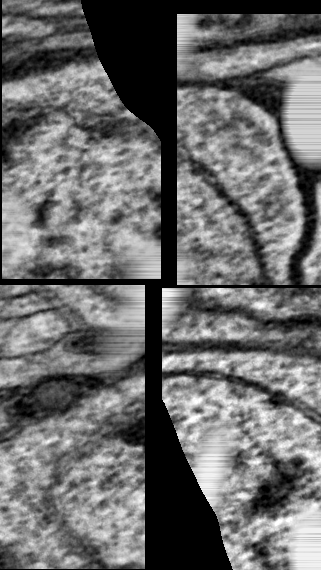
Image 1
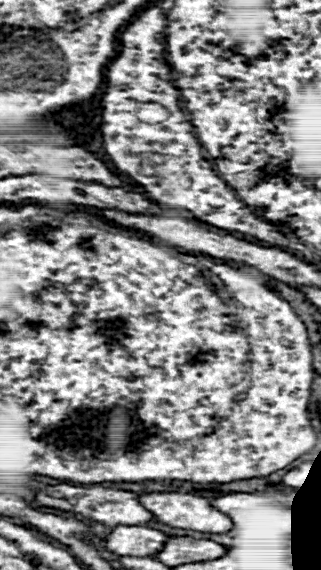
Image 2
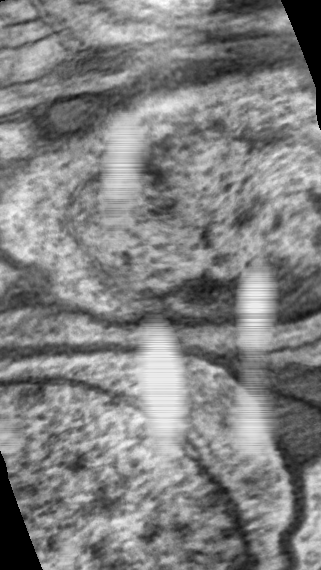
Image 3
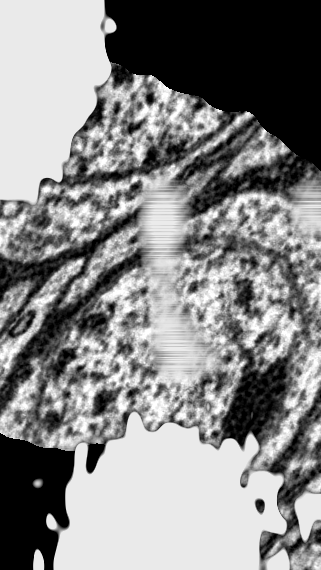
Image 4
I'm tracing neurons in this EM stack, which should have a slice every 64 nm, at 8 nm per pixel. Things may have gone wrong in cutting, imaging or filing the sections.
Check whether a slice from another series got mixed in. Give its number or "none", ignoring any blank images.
none

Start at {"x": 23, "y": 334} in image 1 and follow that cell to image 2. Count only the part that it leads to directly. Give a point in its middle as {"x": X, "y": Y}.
{"x": 125, "y": 541}

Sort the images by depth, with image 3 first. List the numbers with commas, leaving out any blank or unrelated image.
3, 1, 4, 2

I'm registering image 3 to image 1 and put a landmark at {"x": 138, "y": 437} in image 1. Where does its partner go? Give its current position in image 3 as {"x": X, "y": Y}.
{"x": 147, "y": 164}

